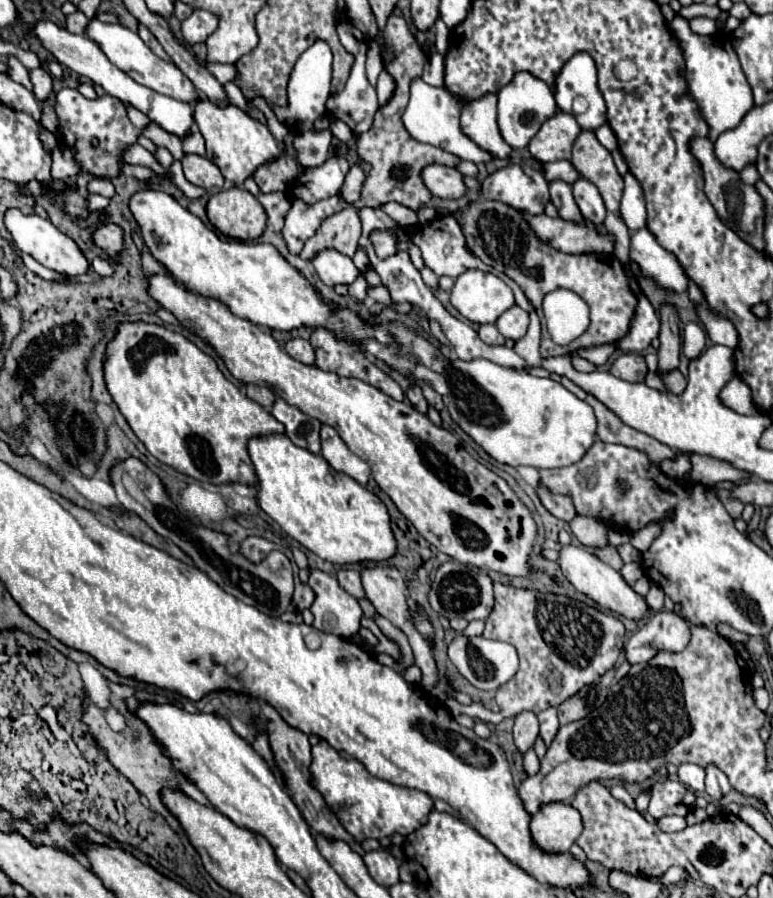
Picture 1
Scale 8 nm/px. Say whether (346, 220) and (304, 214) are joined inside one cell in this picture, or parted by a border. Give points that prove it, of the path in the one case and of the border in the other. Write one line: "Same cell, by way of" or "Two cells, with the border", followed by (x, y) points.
Two cells, with the border (300, 255), (304, 244), (319, 230), (325, 219), (352, 206)

